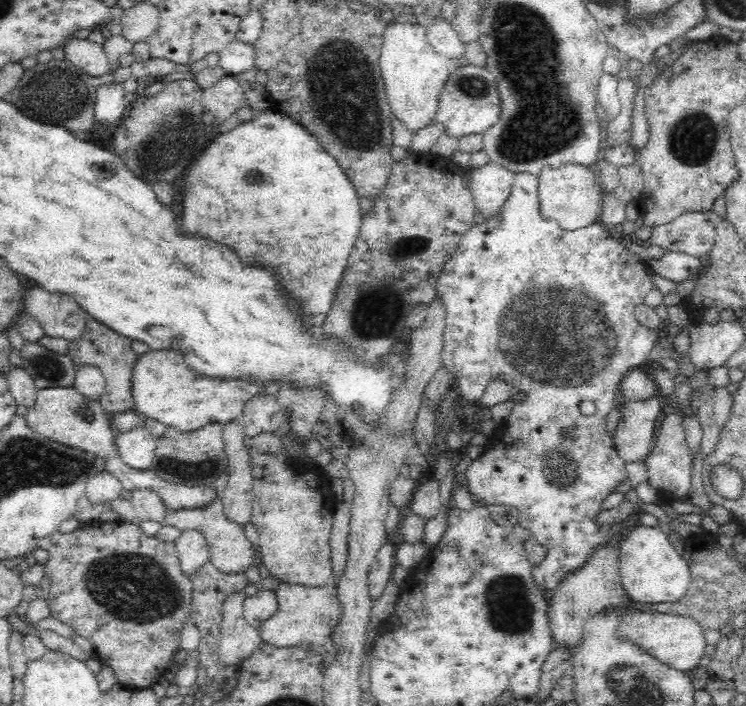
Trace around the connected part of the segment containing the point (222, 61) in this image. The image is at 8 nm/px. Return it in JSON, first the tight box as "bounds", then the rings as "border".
{"bounds":[219,39,255,76],"border":[[[240,39],[229,42],[219,54],[219,64],[230,76],[255,67],[254,45]]]}

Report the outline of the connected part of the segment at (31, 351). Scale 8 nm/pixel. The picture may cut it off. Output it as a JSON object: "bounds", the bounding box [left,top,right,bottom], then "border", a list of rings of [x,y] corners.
{"bounds":[19,341,75,388],"border":[[[25,341],[19,350],[22,357],[22,368],[32,376],[38,388],[53,386],[70,386],[75,381],[75,365],[68,355],[62,355],[46,349],[38,341]]]}

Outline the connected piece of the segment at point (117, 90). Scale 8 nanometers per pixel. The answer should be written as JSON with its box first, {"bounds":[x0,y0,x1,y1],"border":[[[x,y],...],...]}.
{"bounds":[94,82,128,126],"border":[[[120,82],[100,86],[94,102],[94,120],[106,126],[119,123],[128,111],[124,104],[124,95],[125,92]]]}

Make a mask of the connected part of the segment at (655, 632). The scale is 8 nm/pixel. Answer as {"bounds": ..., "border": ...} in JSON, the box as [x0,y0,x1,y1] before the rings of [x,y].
{"bounds":[617,610,707,674],"border":[[[632,610],[630,614],[626,614],[622,618],[617,635],[622,633],[624,637],[654,655],[671,669],[680,670],[685,674],[687,671],[692,673],[698,668],[700,659],[705,656],[704,650],[706,650],[707,644],[704,639],[704,632],[705,629],[692,617],[660,612],[648,614],[647,612]]]}

